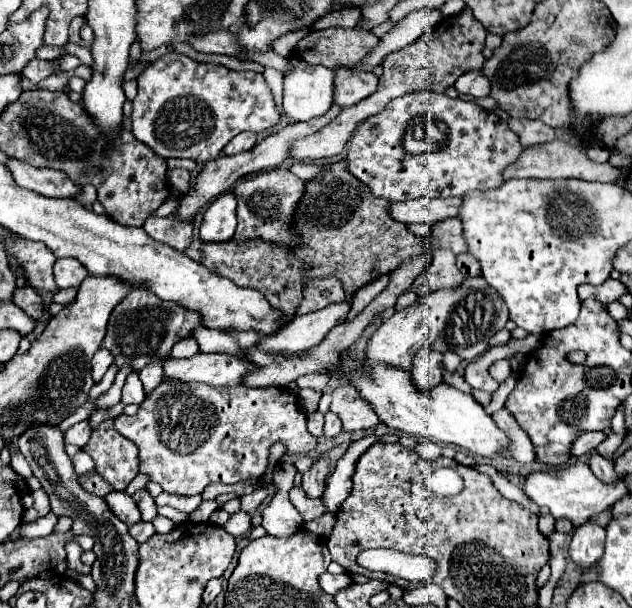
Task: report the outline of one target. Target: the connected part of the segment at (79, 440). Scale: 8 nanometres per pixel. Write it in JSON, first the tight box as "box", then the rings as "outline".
{"box":[64,422,92,448],"outline":[[[78,422],[64,432],[64,444],[74,444],[74,446],[82,448],[88,442],[90,432],[92,432],[92,428],[88,422]]]}

